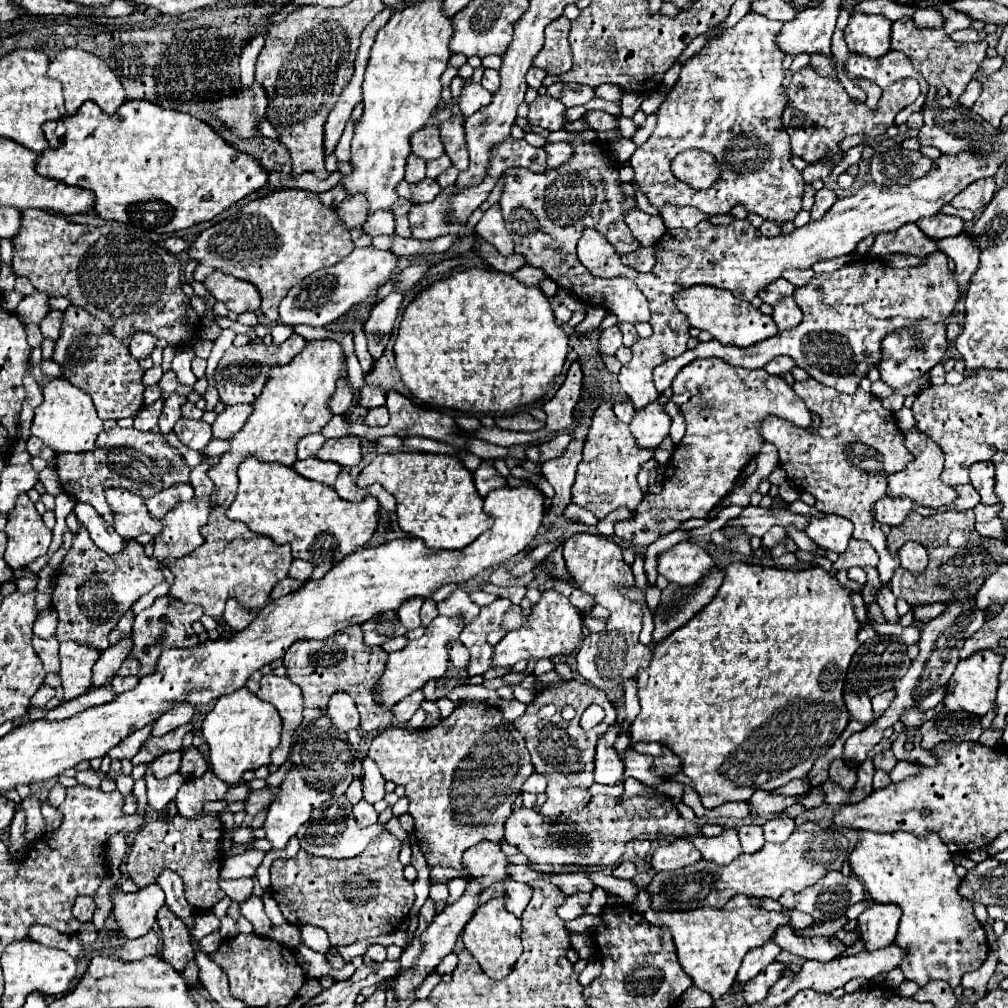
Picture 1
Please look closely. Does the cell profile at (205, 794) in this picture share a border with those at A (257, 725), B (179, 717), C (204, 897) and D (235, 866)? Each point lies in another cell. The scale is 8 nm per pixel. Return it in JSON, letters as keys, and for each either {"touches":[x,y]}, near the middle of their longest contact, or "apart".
{"A":{"touches":[217,777]},"B":"apart","C":{"touches":[187,817]},"D":"apart"}

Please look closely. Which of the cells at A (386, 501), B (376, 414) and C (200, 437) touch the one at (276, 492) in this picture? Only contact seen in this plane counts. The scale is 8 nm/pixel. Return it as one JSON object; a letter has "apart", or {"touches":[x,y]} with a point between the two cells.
{"A":{"touches":[376,499]},"B":"apart","C":"apart"}

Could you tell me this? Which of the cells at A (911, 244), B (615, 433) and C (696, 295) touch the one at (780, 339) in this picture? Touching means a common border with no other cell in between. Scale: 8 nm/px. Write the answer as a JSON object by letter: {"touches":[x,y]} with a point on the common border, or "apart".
{"A":{"touches":[875,257]},"B":"apart","C":{"touches":[746,346]}}

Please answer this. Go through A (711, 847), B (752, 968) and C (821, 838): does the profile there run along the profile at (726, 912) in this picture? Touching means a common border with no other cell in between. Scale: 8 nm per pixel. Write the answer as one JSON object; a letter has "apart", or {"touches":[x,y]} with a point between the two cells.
{"A":"apart","B":{"touches":[746,954]},"C":{"touches":[702,906]}}

